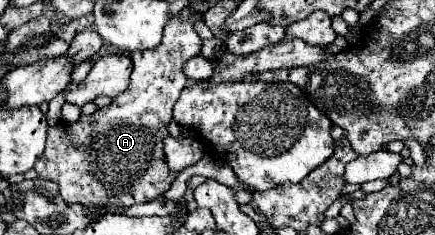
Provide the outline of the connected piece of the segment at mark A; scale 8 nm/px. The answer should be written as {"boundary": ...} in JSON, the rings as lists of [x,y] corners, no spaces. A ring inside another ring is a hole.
{"boundary":[[[170,17],[164,27],[164,39],[156,49],[134,51],[134,71],[130,77],[130,87],[120,97],[112,99],[108,107],[102,107],[92,115],[82,115],[76,123],[58,121],[58,125],[52,125],[48,129],[46,149],[38,159],[38,165],[34,165],[38,177],[56,181],[66,205],[78,203],[86,207],[88,213],[94,213],[98,209],[104,213],[124,213],[124,209],[136,203],[152,201],[164,195],[176,177],[170,173],[164,157],[164,139],[168,137],[166,125],[172,123],[172,107],[186,85],[182,65],[192,55],[200,53],[200,45],[202,39],[192,29],[192,17],[188,17],[186,21]]]}

